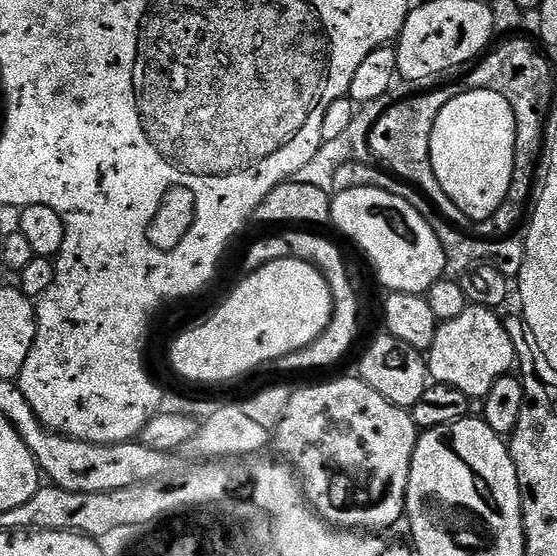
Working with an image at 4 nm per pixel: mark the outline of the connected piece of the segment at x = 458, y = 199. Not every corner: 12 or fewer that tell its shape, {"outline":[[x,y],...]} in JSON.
{"outline":[[456,93],[430,160],[468,219],[501,208],[517,161],[509,100]]}

